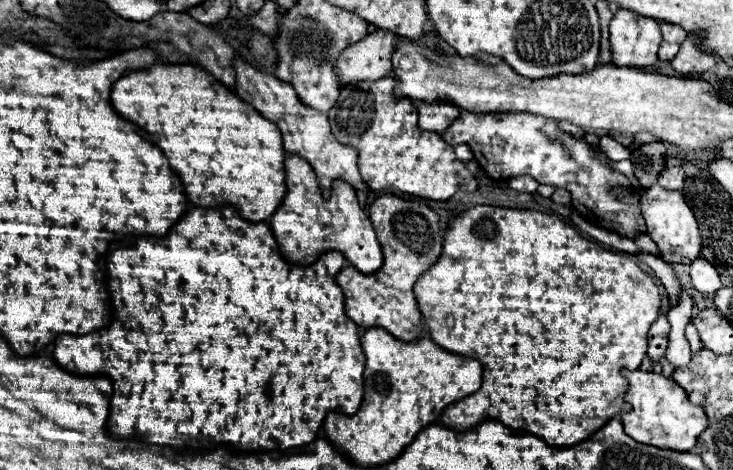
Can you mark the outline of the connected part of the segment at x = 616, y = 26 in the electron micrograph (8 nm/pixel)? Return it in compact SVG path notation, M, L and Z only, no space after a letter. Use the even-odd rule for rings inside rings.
M618 9L610 21L610 53L612 65L626 67L648 67L658 61L660 47L660 23L650 17L640 17L634 11Z

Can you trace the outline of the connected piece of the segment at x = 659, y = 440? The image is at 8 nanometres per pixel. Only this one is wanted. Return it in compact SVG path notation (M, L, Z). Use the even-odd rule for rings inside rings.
M624 369L622 375L630 383L624 399L632 405L632 411L622 415L624 431L638 443L672 451L692 451L696 447L698 435L708 427L704 409L700 405L690 403L686 391L676 381L666 379L660 373Z

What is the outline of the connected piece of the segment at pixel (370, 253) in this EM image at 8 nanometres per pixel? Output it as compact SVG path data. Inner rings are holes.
M288 155L286 185L288 193L270 219L272 233L284 259L294 265L306 267L312 265L326 251L340 251L360 273L376 273L382 267L382 247L376 239L374 227L364 209L358 205L354 189L346 181L334 185L332 197L324 201L312 167L298 155Z

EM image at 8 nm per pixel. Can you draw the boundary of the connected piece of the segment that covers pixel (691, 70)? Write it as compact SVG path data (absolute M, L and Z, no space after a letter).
M686 37L686 41L682 43L678 55L670 61L672 67L684 77L700 75L700 73L704 73L704 71L708 71L716 65L716 57L710 55L710 53L700 51L700 47L692 41L694 41L692 37Z

